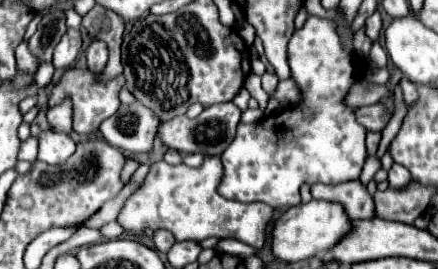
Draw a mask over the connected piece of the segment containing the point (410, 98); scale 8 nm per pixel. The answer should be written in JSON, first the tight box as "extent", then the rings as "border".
{"extent":[398,77,418,103],"border":[[[402,77],[398,85],[402,89],[402,95],[404,95],[404,101],[406,103],[414,103],[418,99],[418,91],[416,91],[416,85],[412,81],[408,81],[406,77]]]}

